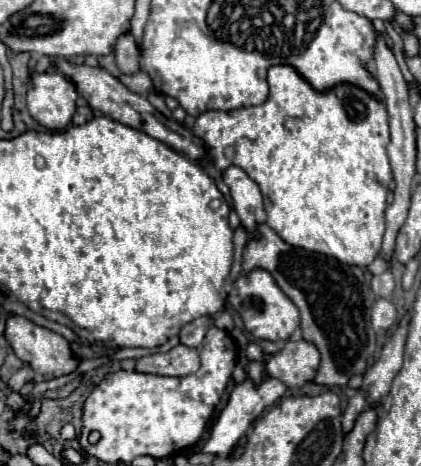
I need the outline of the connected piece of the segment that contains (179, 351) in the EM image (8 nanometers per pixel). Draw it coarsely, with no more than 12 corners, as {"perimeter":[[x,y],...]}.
{"perimeter":[[178,344],[166,354],[136,360],[136,372],[188,376],[200,368],[194,348]]}

